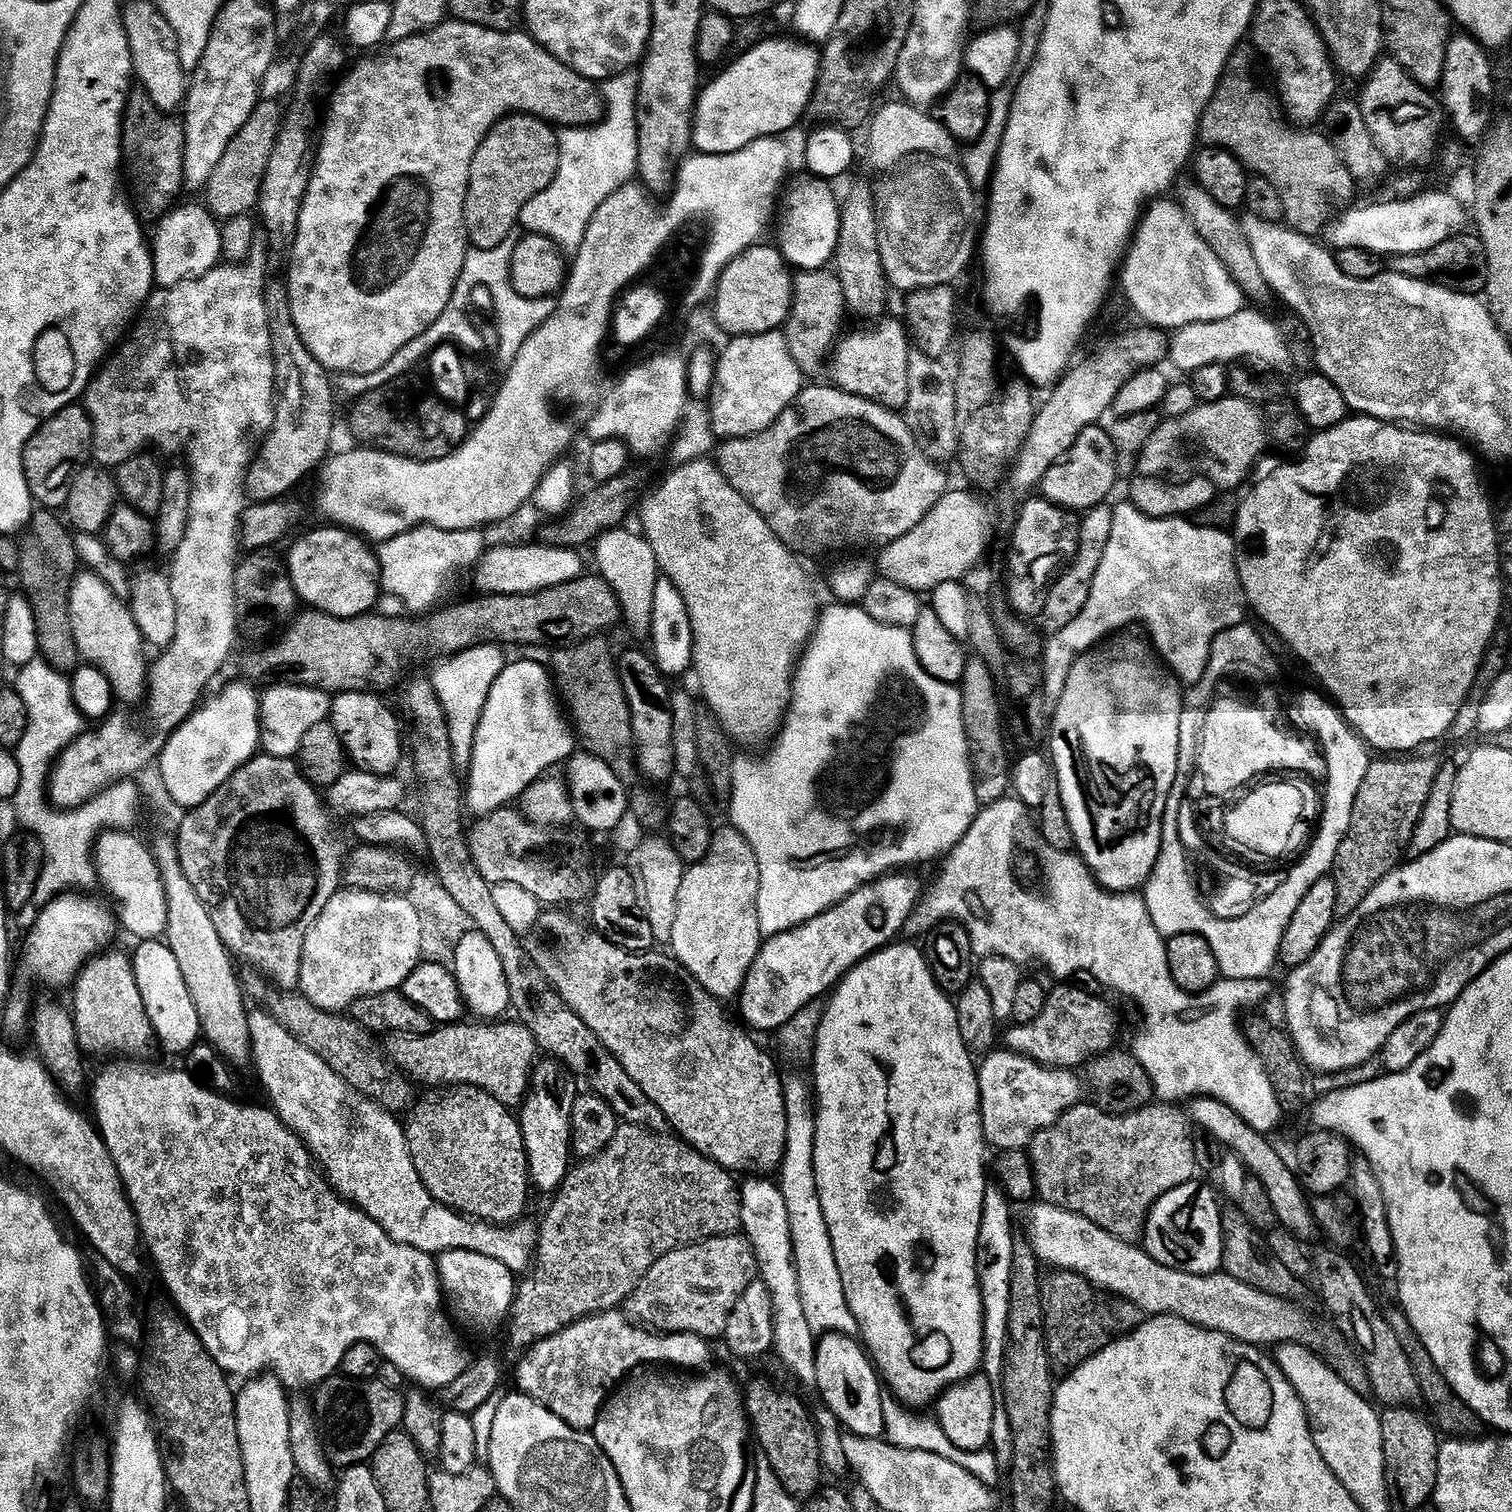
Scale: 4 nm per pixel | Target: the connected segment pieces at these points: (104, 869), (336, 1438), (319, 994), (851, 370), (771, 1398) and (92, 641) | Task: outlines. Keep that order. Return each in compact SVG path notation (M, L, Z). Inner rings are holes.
M113 830L105 832L97 839L94 845L94 869L99 887L104 887L104 892L116 903L120 911L120 920L124 928L132 936L137 936L137 941L155 940L163 937L168 925L168 911L166 910L164 883L160 881L160 871L153 859L151 849L143 844L133 833L128 830Z
M337 1374L325 1380L315 1392L316 1401L312 1404L310 1415L320 1449L333 1469L347 1470L355 1464L368 1464L378 1446L382 1446L388 1435L404 1423L404 1396L384 1385L380 1379L349 1382L343 1375Z
M359 890L336 892L306 938L306 946L302 950L299 991L314 1002L314 1006L340 1014L348 1010L356 999L403 989L406 978L410 978L417 964L421 963L420 951L426 948L423 942L425 925L425 921L420 920L419 910L403 895Z
M877 319L869 328L852 332L844 341L841 339L831 353L831 383L842 392L872 400L884 408L904 410L908 406L908 383L906 368L910 351L910 336L905 325L896 320Z
M756 1380L746 1392L747 1421L751 1431L756 1432L758 1448L765 1452L773 1467L774 1474L777 1475L777 1482L784 1487L784 1491L797 1501L804 1502L817 1495L821 1491L820 1472L822 1465L820 1462L820 1432L816 1424L812 1421L812 1416L808 1413L808 1408L792 1392L783 1392L772 1380Z
M81 571L72 581L70 594L70 618L74 626L74 642L78 646L81 657L91 667L97 668L112 683L115 699L136 700L145 695L149 661L144 661L146 641L144 635L132 617L132 609L123 600L119 600L92 572Z

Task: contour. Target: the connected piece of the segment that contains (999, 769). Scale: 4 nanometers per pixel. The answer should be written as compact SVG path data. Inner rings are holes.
M969 659L964 676L958 685L962 698L962 722L966 730L966 742L968 743L968 760L972 763L972 781L974 782L974 794L977 801L984 806L995 805L995 800L1000 800L1009 795L1012 786L1013 761L1008 760L1008 740L1004 737L1004 724L1006 728L1006 712L1000 709L1002 704L1002 692L998 687L998 680L994 677L993 669L989 668L985 660Z

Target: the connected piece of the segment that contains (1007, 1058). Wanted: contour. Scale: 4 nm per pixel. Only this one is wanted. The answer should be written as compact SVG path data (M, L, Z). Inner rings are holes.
M1007 1050L993 1051L991 1054L983 1057L982 1063L978 1068L980 1077L980 1122L984 1127L984 1139L989 1145L992 1144L998 1148L1001 1153L1010 1152L1016 1149L1027 1149L1031 1144L1033 1135L1042 1128L1051 1128L1054 1122L1063 1112L1081 1103L1082 1086L1076 1080L1071 1071L1068 1070L1051 1070L1041 1065L1033 1063L1024 1057L1017 1056Z

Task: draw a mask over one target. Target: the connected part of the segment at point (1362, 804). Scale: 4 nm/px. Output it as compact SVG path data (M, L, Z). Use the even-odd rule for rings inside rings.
M1376 759L1369 763L1366 778L1362 778L1358 798L1354 798L1354 814L1350 814L1350 830L1336 855L1336 910L1340 914L1359 909L1362 898L1366 898L1366 894L1370 894L1370 890L1374 890L1374 886L1378 886L1378 882L1405 859L1412 846L1418 818L1422 818L1422 810L1440 773L1439 759Z

